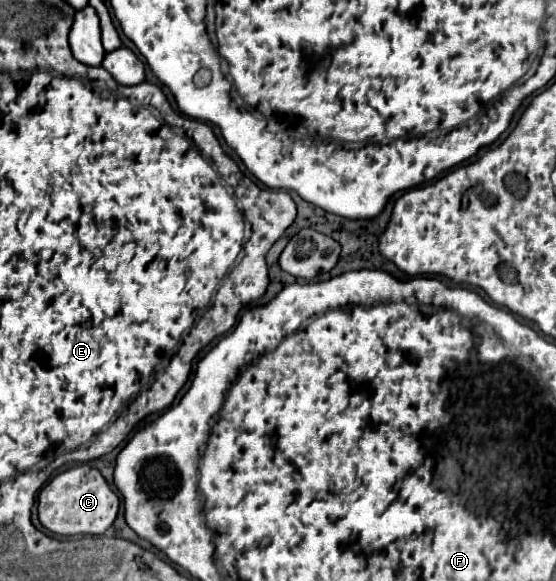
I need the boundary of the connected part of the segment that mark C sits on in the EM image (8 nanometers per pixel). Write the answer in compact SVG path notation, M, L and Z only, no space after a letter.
M75 465L57 473L39 493L37 515L43 527L55 535L101 535L115 521L119 497L109 489L103 475L89 465Z

